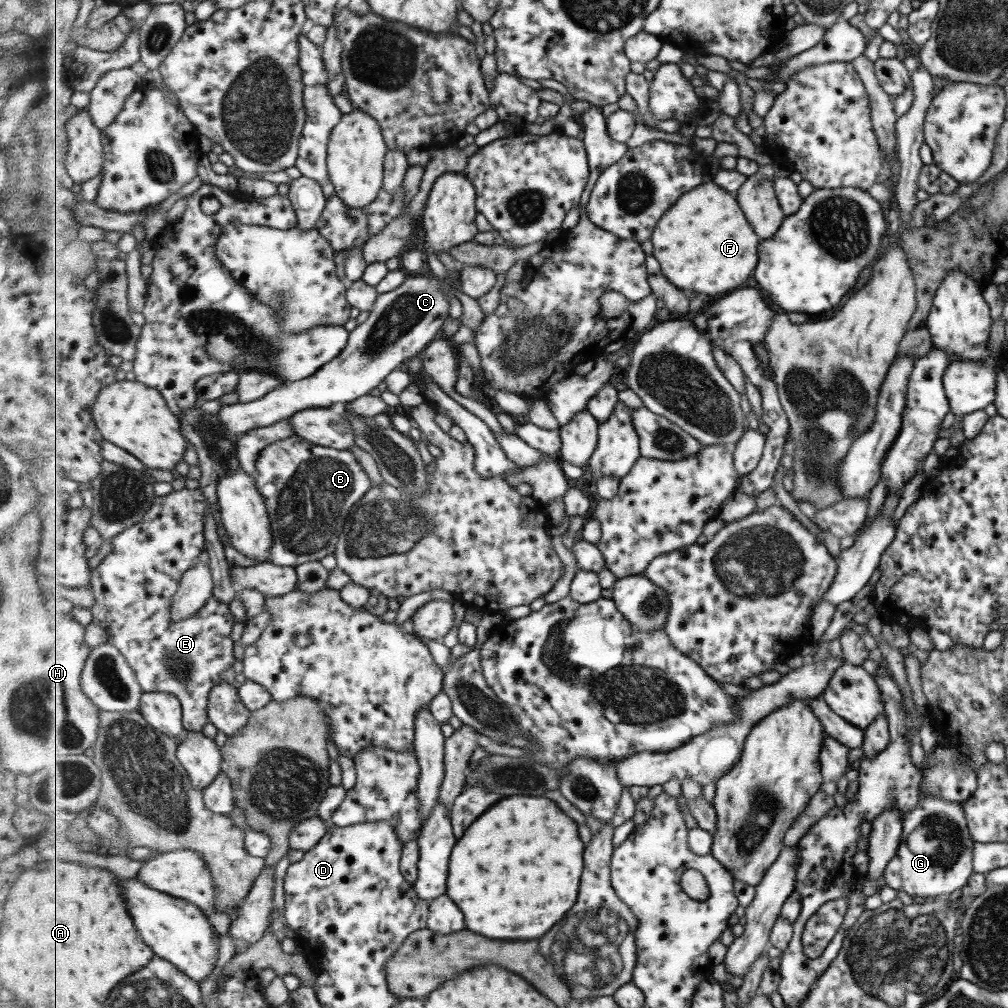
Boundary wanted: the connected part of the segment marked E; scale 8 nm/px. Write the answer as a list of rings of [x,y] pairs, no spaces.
[[[183,487],[167,496],[155,497],[151,508],[135,526],[127,528],[112,540],[113,549],[104,557],[92,574],[95,604],[89,609],[93,623],[108,632],[108,643],[116,645],[125,655],[136,672],[139,685],[148,692],[170,692],[181,701],[184,709],[184,728],[187,732],[199,732],[209,724],[208,696],[221,680],[221,672],[233,666],[240,653],[231,638],[235,618],[228,604],[211,596],[207,604],[197,610],[191,618],[174,622],[172,602],[182,584],[184,574],[196,566],[205,539],[206,516],[213,514],[215,508],[198,487]]]

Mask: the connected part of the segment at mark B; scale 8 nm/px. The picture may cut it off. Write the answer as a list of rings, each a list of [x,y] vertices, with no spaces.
[[[292,435],[270,444],[265,450],[261,450],[257,458],[259,478],[256,478],[256,485],[264,496],[273,526],[273,549],[270,552],[270,561],[273,564],[298,567],[311,561],[323,560],[325,556],[333,554],[349,511],[372,490],[371,478],[351,450],[338,451],[317,445]]]

